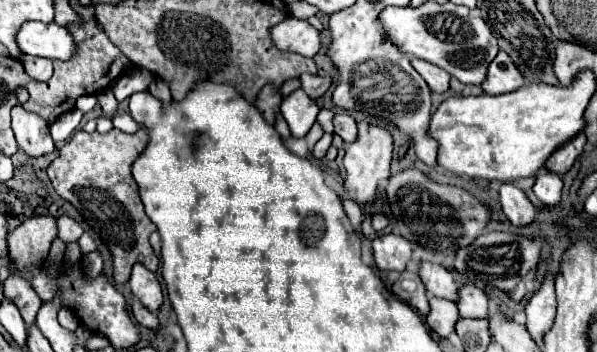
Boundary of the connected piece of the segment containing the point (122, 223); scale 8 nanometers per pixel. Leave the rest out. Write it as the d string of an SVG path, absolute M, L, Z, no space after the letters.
M78 129L60 147L60 155L48 167L48 177L54 191L84 215L86 223L112 251L116 283L126 283L130 279L134 263L140 263L150 271L158 269L158 257L148 243L148 237L152 231L156 231L156 227L144 213L142 201L138 197L138 185L130 173L130 167L144 151L146 141L148 133L144 129L132 135L118 129L112 129L106 135Z

